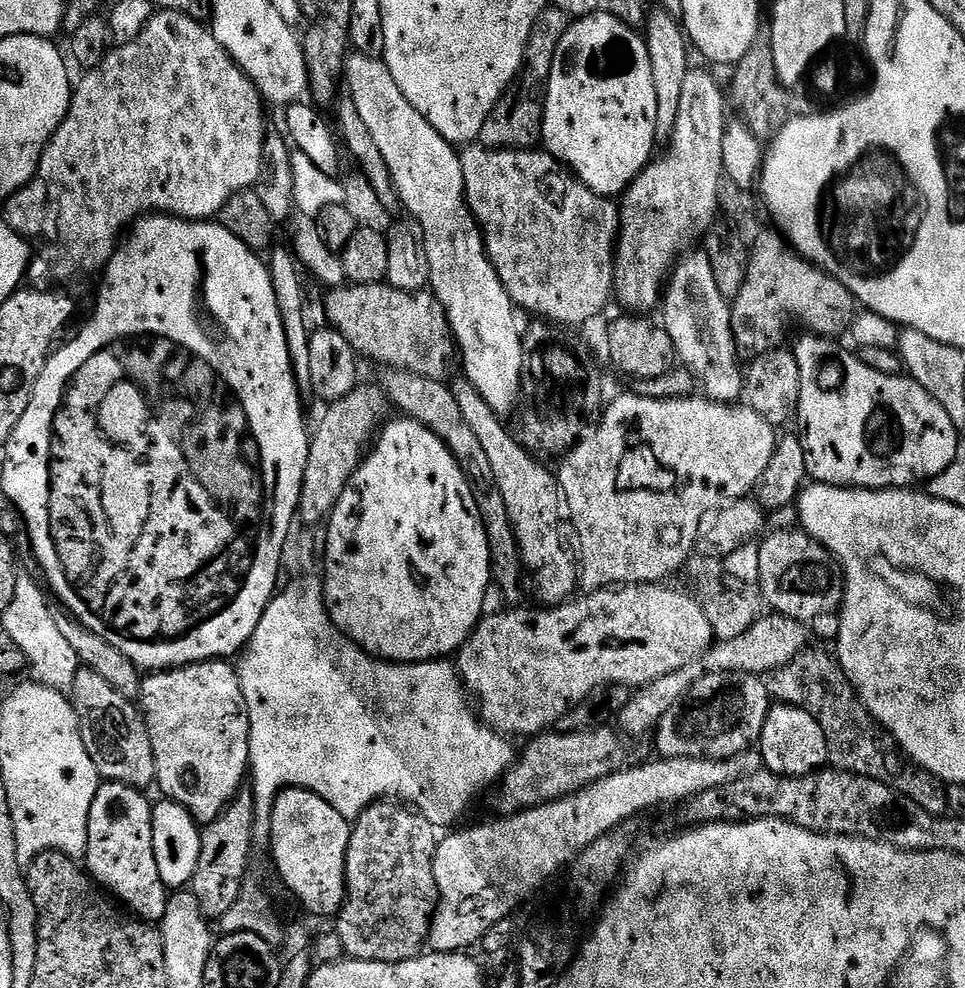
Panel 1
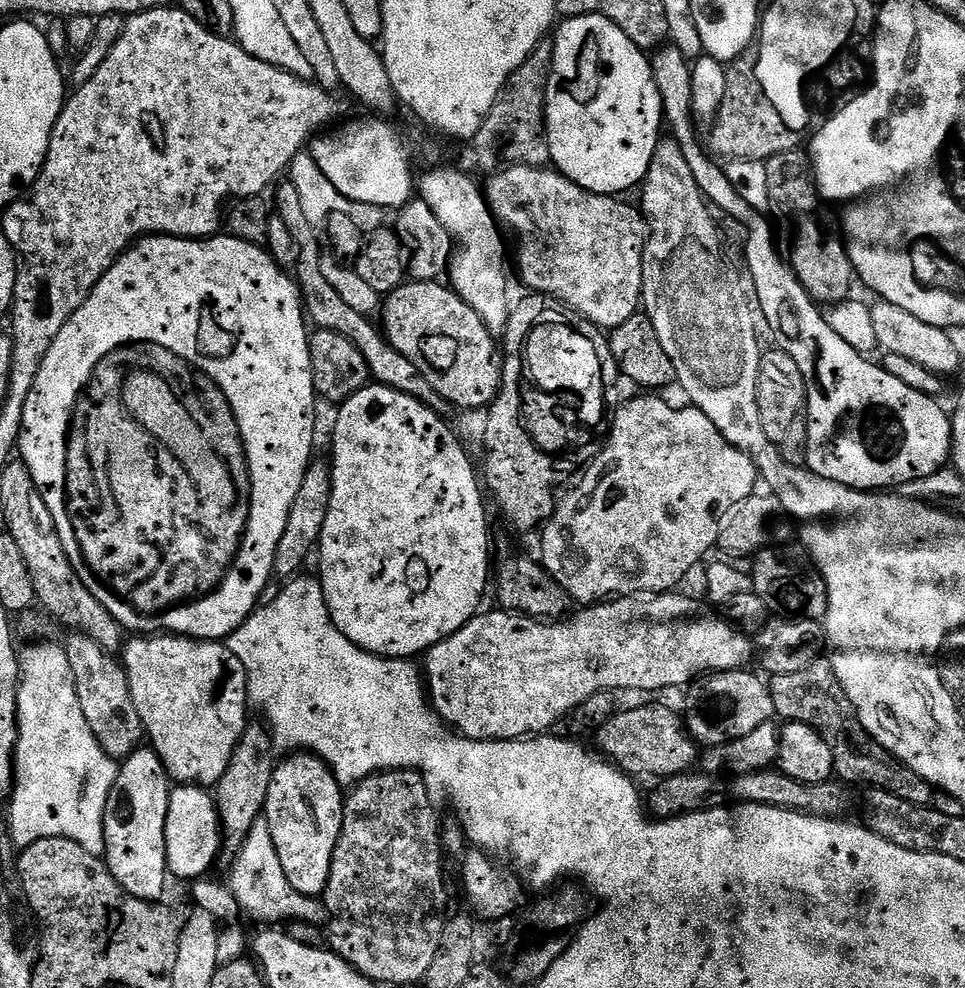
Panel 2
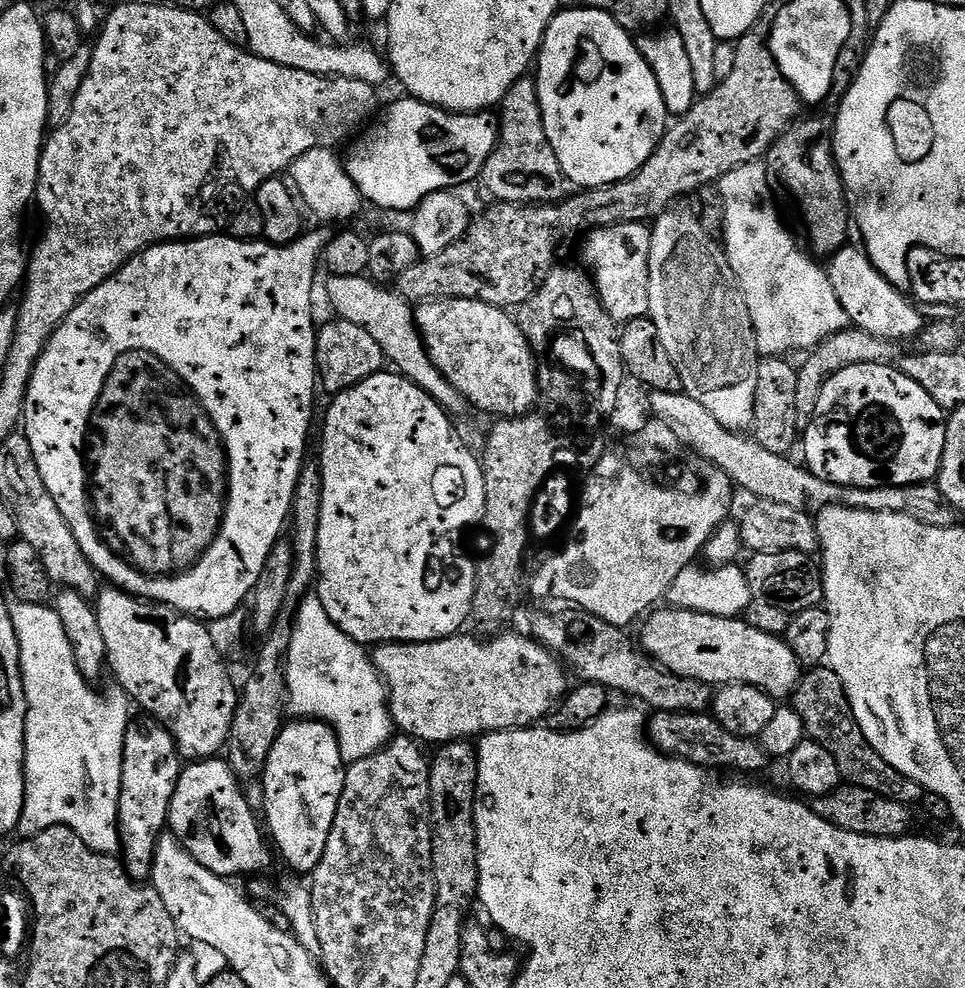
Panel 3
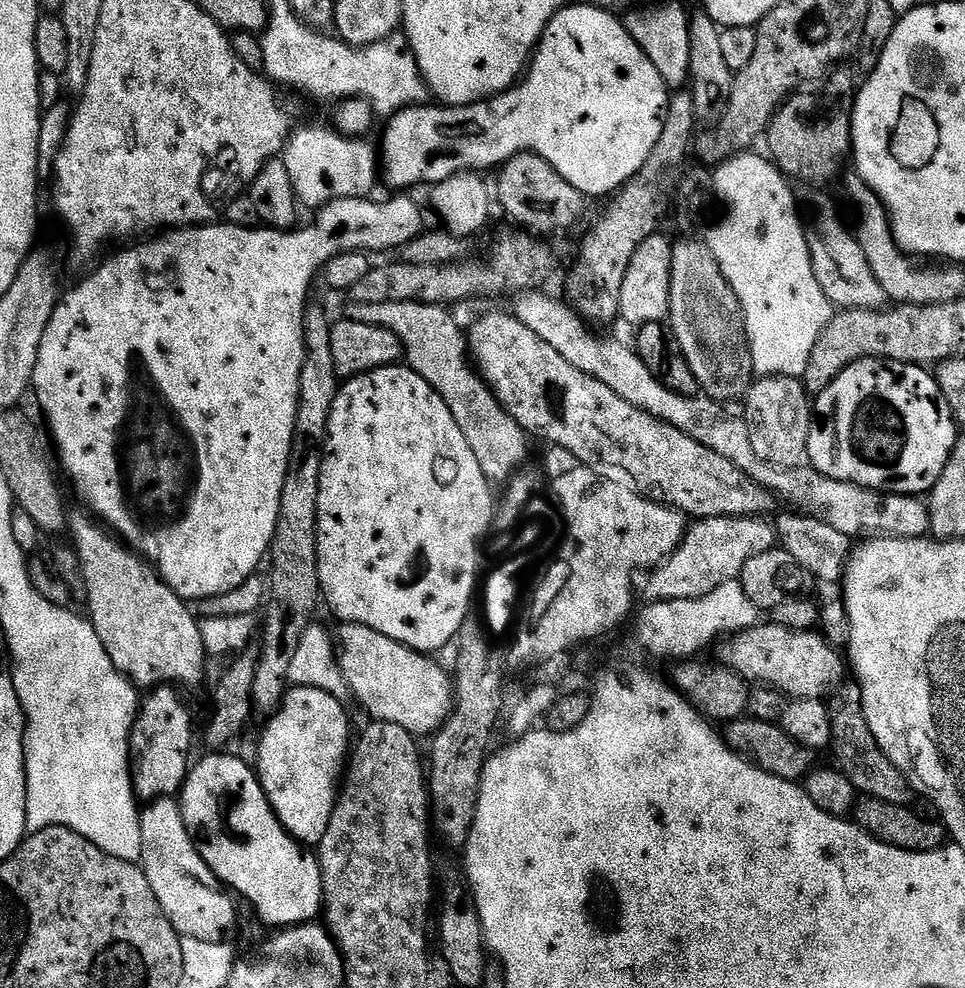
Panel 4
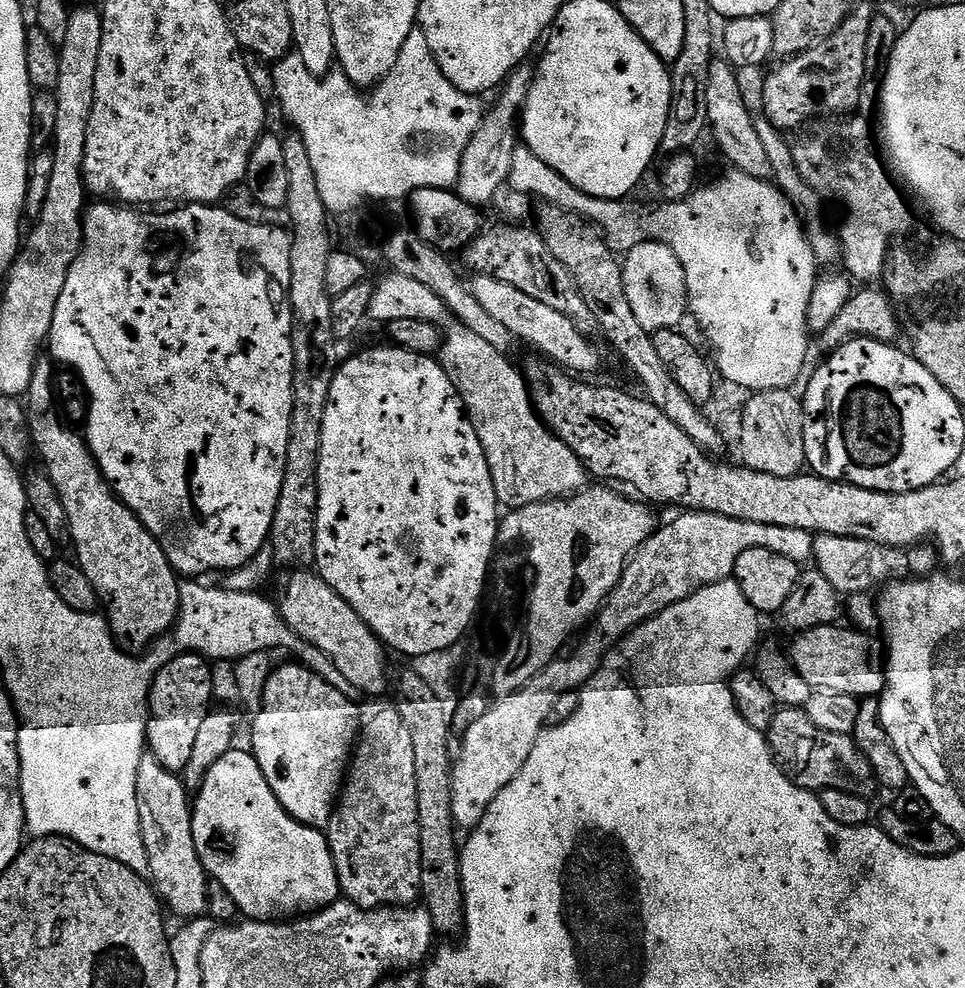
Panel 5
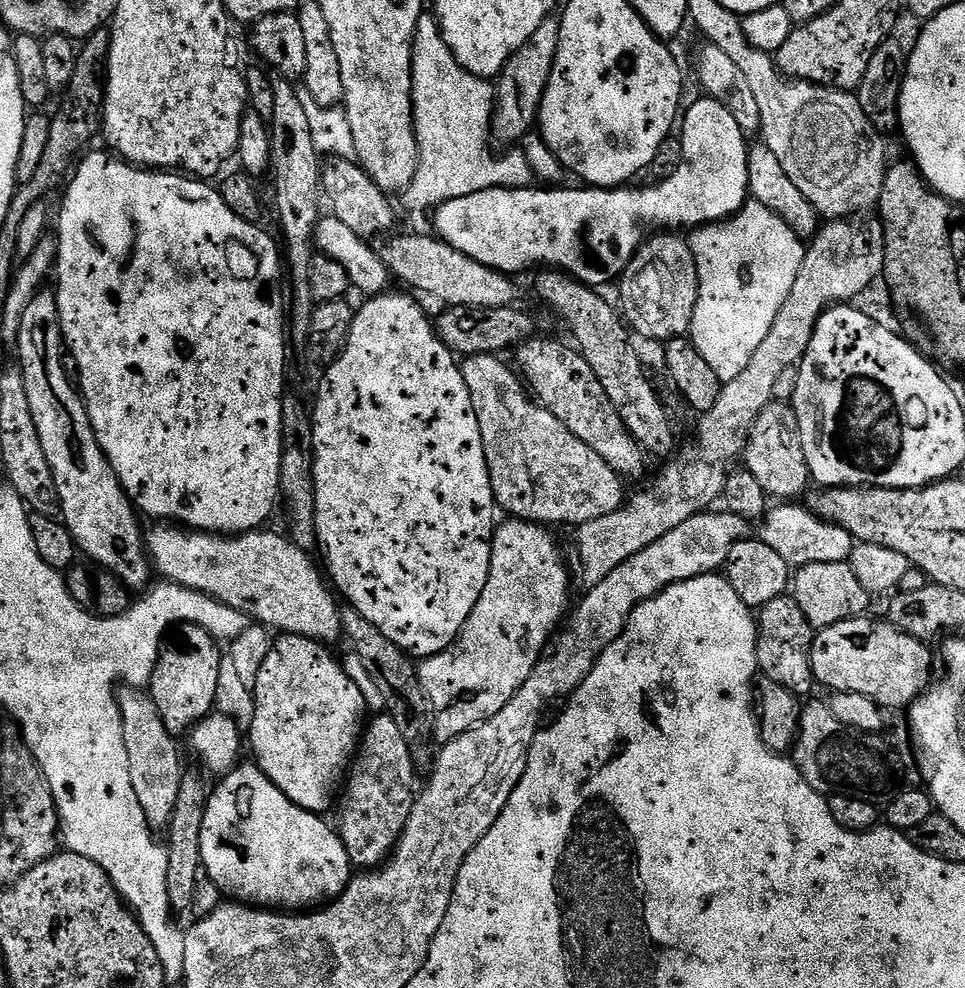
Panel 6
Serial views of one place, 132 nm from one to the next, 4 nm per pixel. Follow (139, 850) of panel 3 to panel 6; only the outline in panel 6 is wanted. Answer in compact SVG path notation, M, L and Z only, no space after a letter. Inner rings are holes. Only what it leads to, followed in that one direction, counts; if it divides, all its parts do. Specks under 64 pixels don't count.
M193 624L179 625L167 637L166 644L152 675L150 695L158 706L158 714L162 714L162 722L166 722L166 730L180 738L183 732L184 735L191 733L216 707L222 652L216 649L219 648L218 642L211 634Z

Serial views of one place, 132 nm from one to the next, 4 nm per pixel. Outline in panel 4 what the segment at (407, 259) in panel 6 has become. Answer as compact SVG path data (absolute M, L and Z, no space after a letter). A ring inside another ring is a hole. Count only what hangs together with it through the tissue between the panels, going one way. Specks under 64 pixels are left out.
M533 290L515 297L514 314L522 322L522 326L530 326L542 342L550 342L570 366L582 370L588 376L598 378L598 382L606 382L618 398L626 398L630 406L638 406L646 414L682 430L694 438L694 442L702 442L714 454L732 462L738 470L758 486L762 486L773 497L793 504L793 509L801 513L817 516L826 526L834 526L834 530L842 530L849 538L856 538L859 532L868 532L873 537L897 536L914 538L915 540L929 535L930 514L927 503L919 496L898 496L875 492L872 488L858 486L854 482L835 480L824 476L811 466L798 468L783 468L774 466L758 454L754 454L754 446L750 446L750 434L746 422L739 416L728 416L723 403L717 402L703 394L698 396L683 396L670 390L642 362L631 343L623 344L620 340L610 337L595 336L593 329L582 319L579 312L563 299L555 300L547 296L544 290Z

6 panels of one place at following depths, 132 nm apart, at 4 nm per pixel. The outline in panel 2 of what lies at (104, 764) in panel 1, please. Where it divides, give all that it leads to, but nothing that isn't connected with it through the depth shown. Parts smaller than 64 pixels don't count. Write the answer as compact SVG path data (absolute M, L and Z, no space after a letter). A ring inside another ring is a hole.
M76 630L71 635L68 641L63 641L62 647L70 662L70 670L74 670L74 686L78 690L82 714L86 714L86 722L104 753L117 762L123 761L146 740L144 723L138 718L138 706L134 706L130 694L128 672L113 653L103 649L86 633Z

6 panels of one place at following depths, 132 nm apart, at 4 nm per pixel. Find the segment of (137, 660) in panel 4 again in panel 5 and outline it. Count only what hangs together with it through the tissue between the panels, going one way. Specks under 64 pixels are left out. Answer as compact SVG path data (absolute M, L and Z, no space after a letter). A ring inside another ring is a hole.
M41 358L36 362L36 369L30 378L30 386L26 393L26 411L28 429L32 435L35 451L40 452L43 471L48 473L50 482L54 482L54 490L58 490L58 498L62 498L62 506L66 506L68 534L71 547L76 547L75 563L90 578L90 586L94 586L96 598L103 615L108 622L108 629L116 643L125 650L144 650L161 636L165 635L175 624L180 615L180 585L178 573L170 566L162 546L142 526L142 522L125 504L122 503L108 479L102 474L94 454L88 449L87 439L80 436L60 417L60 408L56 405L56 392L52 389L53 361Z

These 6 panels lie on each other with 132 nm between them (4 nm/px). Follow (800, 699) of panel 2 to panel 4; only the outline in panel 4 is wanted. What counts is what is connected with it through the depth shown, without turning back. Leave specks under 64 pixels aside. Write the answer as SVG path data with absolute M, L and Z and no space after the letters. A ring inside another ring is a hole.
M841 687L833 691L830 696L832 713L830 752L836 755L835 763L840 771L846 774L846 778L850 778L850 782L861 797L873 796L882 802L911 805L912 796L914 797L912 783L902 774L902 770L895 768L890 758L886 758L886 754L882 754L882 750L876 745L876 740L868 729L868 723L864 720L864 710L860 707L859 687L851 687Z

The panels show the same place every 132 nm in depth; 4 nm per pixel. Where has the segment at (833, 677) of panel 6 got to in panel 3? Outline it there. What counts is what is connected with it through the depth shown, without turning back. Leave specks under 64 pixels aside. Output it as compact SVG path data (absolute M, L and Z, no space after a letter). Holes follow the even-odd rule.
M660 606L643 624L644 629L638 635L639 647L661 668L676 676L694 678L713 686L753 684L773 698L791 697L800 683L802 665L787 639L762 634L762 630L754 630L747 619Z

